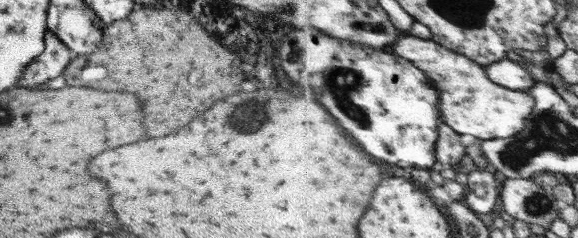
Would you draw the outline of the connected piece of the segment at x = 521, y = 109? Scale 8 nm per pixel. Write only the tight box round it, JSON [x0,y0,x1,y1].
[384,34,536,167]

